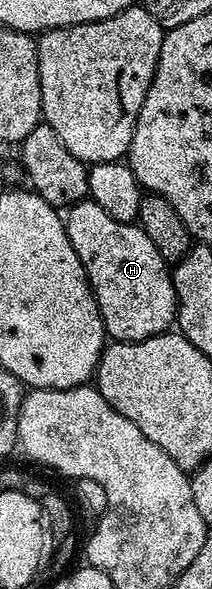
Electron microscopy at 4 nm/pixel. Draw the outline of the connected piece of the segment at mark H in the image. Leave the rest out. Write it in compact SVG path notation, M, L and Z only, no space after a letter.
M91 200L67 207L64 227L82 260L88 287L96 297L104 332L117 342L141 342L165 333L176 322L176 293L169 263L136 222L119 222Z

